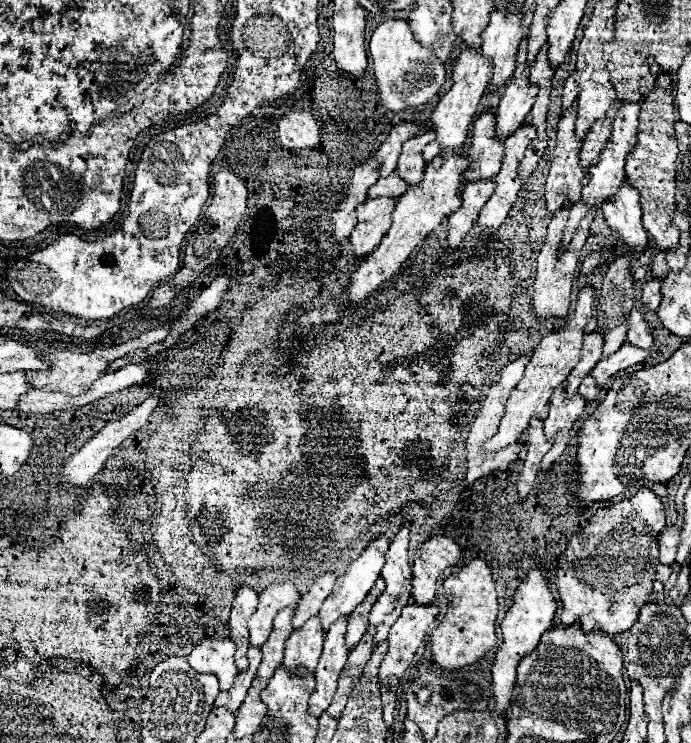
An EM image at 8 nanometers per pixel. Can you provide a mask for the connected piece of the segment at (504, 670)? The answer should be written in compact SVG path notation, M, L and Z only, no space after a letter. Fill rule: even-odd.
M534 567L528 571L528 575L524 577L524 581L520 583L520 587L516 589L516 595L512 599L512 607L508 609L506 617L500 623L502 629L502 643L496 651L496 659L492 663L492 681L494 681L494 695L496 695L496 709L500 713L504 713L510 705L510 693L514 689L516 683L516 667L520 663L520 659L534 651L542 633L548 631L552 627L554 615L556 615L556 599L550 591L550 581L548 581L548 573Z

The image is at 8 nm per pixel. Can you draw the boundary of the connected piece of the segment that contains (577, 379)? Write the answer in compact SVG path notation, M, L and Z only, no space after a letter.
M592 331L584 337L584 347L582 347L582 359L580 363L572 369L568 375L568 387L566 393L574 395L582 383L582 379L594 369L594 365L602 359L602 347L604 347L604 335L600 331Z

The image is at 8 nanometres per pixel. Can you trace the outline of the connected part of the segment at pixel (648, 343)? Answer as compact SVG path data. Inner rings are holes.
M632 309L630 315L630 329L628 329L628 343L642 347L642 349L650 349L652 347L652 331L648 327L648 323L644 321L642 313L638 309Z

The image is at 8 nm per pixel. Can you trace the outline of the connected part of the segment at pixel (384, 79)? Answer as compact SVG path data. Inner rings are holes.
M388 19L380 23L372 33L372 47L380 47L380 71L374 71L378 97L380 103L392 113L398 113L406 107L424 105L440 91L446 69L430 49L414 41L414 35L406 21Z

